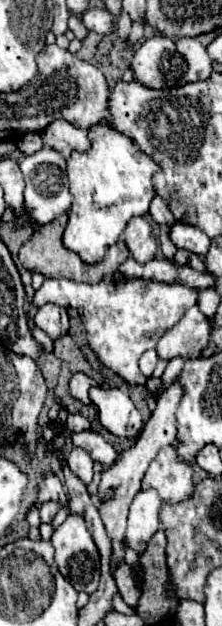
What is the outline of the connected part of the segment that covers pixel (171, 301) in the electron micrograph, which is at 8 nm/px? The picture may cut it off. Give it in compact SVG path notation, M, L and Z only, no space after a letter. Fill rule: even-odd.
M46 278L44 284L40 286L40 290L36 290L32 304L34 306L44 306L48 302L52 302L56 306L60 302L60 306L72 306L72 308L76 308L78 314L82 316L84 328L88 332L88 344L96 352L98 360L104 366L108 366L112 372L122 376L128 384L146 384L146 378L138 370L140 356L146 350L154 348L156 342L162 338L162 334L170 326L174 326L190 306L194 306L198 302L198 290L194 290L190 286L184 286L184 284L178 284L178 282L166 284L166 282L144 280L144 278L122 278L120 282L102 280L98 284L78 284L78 282L64 280L64 278L60 278L60 280Z

